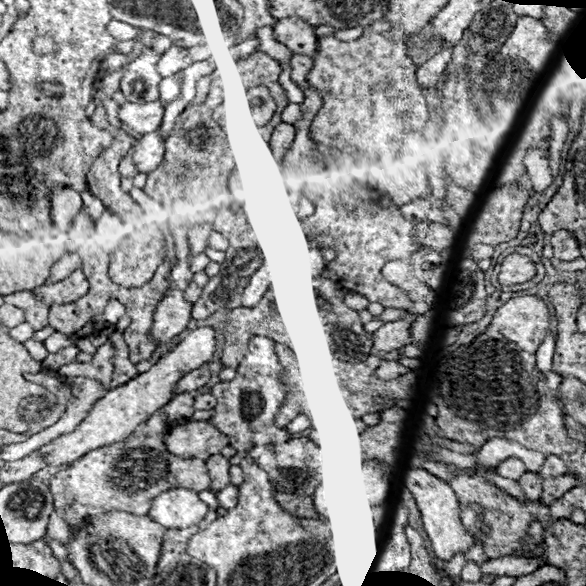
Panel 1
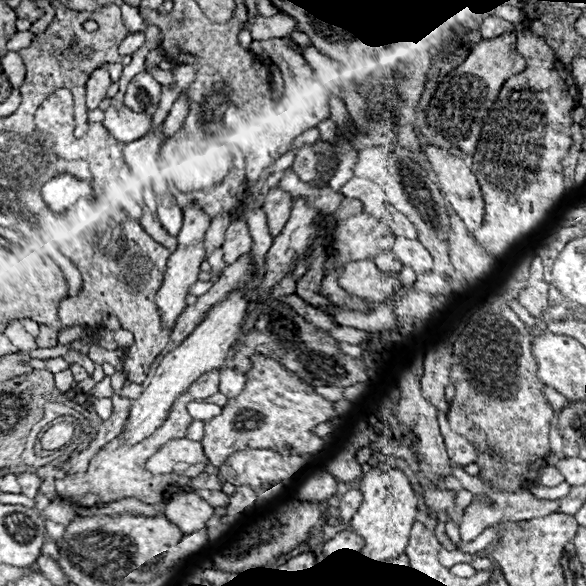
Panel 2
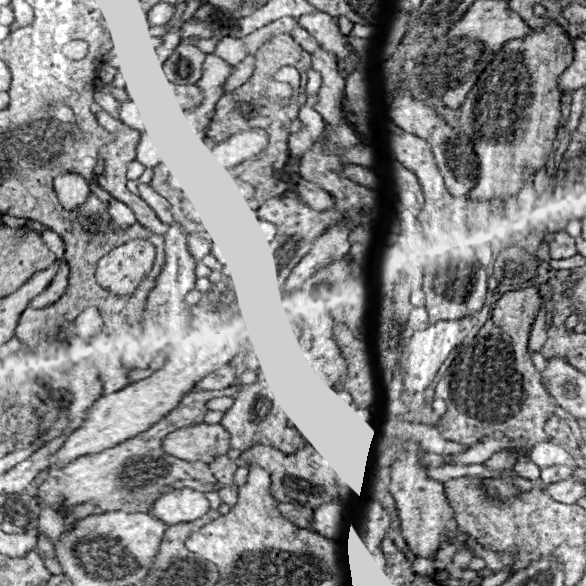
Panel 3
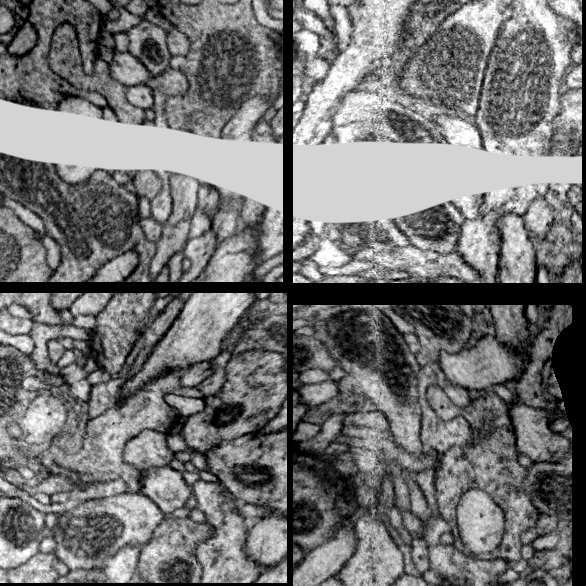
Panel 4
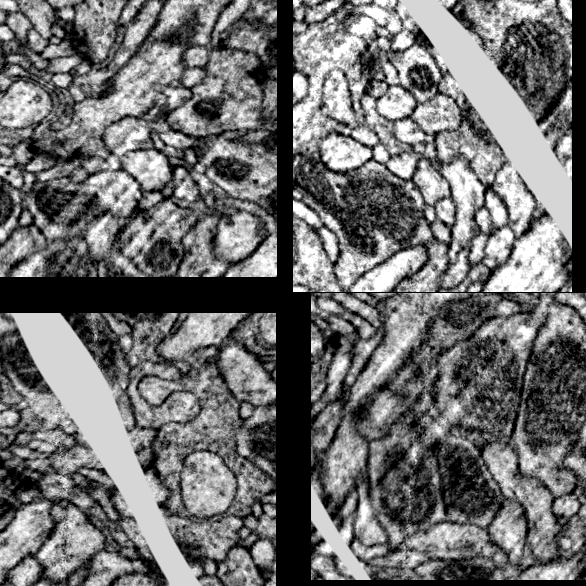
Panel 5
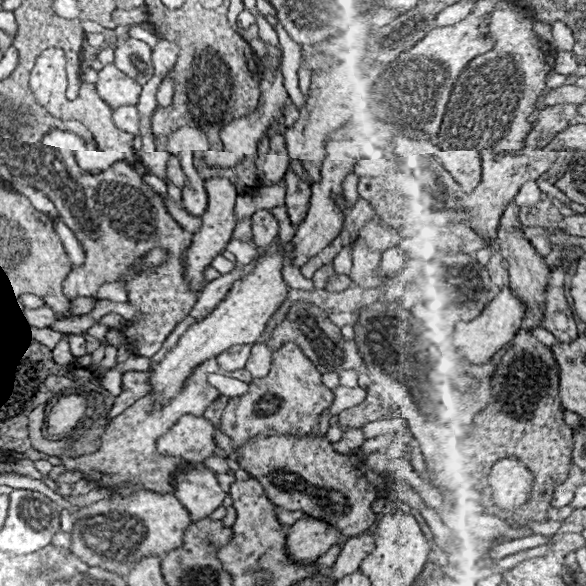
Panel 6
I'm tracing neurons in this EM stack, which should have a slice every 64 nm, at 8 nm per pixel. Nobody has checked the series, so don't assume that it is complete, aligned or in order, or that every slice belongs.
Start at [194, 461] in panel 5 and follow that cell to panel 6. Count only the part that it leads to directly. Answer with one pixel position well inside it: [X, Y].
[512, 484]

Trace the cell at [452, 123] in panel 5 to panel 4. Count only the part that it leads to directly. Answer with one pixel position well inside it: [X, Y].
[174, 84]

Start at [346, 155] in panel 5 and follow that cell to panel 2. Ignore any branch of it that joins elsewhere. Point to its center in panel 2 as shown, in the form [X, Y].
[58, 193]

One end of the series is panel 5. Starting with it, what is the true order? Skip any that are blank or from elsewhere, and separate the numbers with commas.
5, 4, 6, 2, 3, 1

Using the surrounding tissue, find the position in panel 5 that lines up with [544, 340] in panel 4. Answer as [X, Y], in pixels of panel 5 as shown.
[582, 563]

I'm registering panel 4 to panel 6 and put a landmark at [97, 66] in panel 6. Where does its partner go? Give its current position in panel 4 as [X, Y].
[114, 47]

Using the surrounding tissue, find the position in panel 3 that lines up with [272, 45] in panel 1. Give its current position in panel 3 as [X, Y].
[299, 31]

